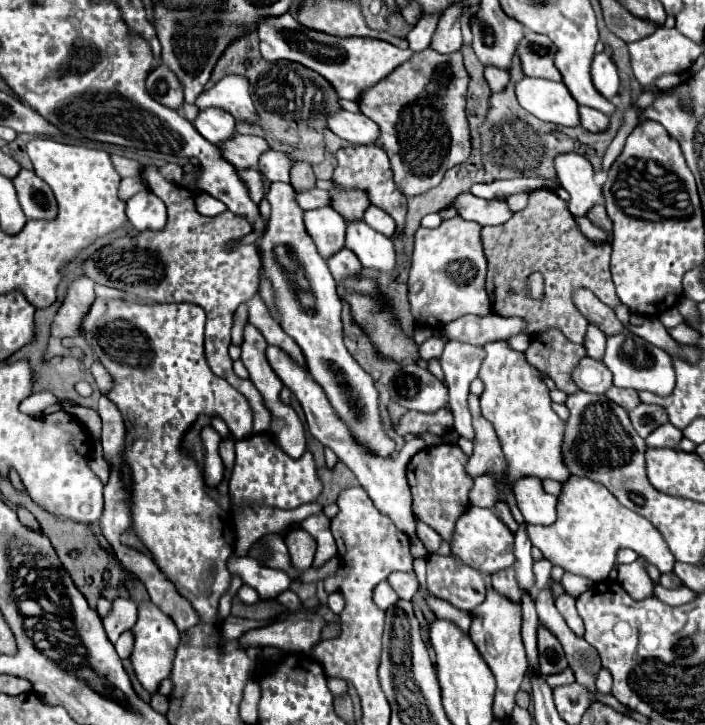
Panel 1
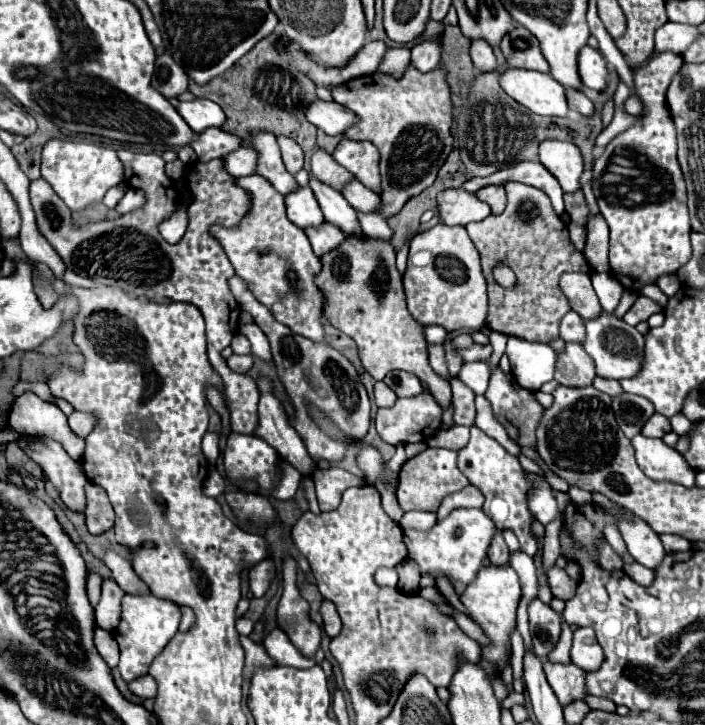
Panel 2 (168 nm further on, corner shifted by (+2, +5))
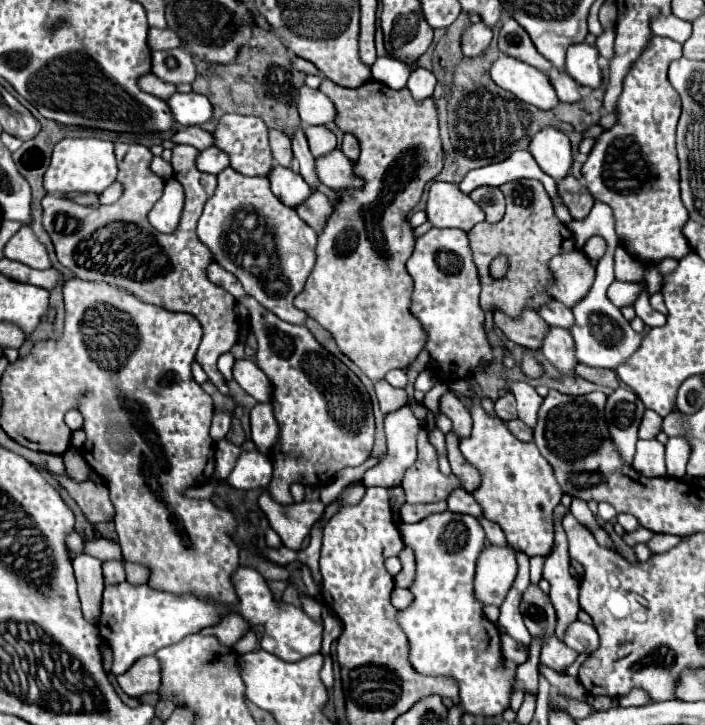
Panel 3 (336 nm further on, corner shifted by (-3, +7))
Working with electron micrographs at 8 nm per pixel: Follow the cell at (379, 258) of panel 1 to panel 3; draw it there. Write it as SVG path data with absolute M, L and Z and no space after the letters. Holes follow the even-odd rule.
M296 132L292 136L292 150L294 150L294 158L300 162L300 176L312 186L312 190L318 190L320 188L320 180L318 180L318 172L314 172L314 156L308 148L308 140L306 136L300 132Z

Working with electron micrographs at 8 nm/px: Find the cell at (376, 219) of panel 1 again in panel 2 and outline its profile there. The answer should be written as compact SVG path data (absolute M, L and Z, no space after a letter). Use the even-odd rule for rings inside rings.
M353 178L351 182L347 182L347 184L341 188L341 194L343 194L343 198L345 198L355 210L361 210L361 212L375 212L375 210L381 206L379 194L375 194L373 190L369 190L367 186L363 186L357 178Z

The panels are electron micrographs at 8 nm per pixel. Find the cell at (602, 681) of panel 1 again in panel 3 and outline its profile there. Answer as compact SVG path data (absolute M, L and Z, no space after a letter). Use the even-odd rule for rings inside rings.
M576 620L568 630L566 630L566 638L564 644L568 648L574 648L578 654L592 654L594 650L598 650L598 632L594 626L584 624L580 620Z

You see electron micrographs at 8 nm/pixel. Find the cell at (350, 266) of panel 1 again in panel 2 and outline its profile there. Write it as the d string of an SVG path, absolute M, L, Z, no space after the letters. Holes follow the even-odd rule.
M323 222L321 226L309 226L305 228L305 234L313 246L313 252L317 256L333 250L333 246L339 246L345 240L345 234L341 232L341 228L337 228L331 222Z

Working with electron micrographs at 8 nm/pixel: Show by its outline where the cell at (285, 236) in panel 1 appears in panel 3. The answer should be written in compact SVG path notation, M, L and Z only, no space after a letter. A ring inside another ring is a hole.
M226 168L218 174L218 190L206 202L204 212L198 220L198 238L212 250L214 260L228 272L232 272L244 286L246 294L256 298L264 308L274 312L278 318L290 324L304 324L308 320L306 312L294 308L294 298L302 292L314 264L316 264L316 242L318 236L310 226L302 222L294 208L286 208L272 192L270 182L266 178L242 176L232 168Z

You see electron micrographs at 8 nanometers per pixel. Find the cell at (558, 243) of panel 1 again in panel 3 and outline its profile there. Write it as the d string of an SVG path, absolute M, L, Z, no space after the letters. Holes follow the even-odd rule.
M518 180L502 184L500 190L506 196L506 214L500 222L488 224L480 222L470 232L470 246L474 252L474 262L478 266L478 274L482 280L480 306L484 312L504 312L510 318L522 316L526 308L538 312L538 308L550 304L554 296L550 296L550 284L554 284L554 276L550 272L550 260L562 252L572 250L574 236L564 226L552 210L552 200L536 180ZM506 254L510 258L510 270L502 280L494 280L488 272L490 262Z

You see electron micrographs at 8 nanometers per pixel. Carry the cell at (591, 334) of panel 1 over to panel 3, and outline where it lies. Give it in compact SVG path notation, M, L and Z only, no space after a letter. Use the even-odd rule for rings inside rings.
M550 302L548 306L540 308L538 312L550 326L558 326L558 328L566 328L570 330L570 324L574 324L574 314L570 312L568 306L562 306L560 302Z

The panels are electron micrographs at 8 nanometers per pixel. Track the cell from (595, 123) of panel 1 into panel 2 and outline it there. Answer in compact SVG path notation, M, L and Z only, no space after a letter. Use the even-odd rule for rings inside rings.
M567 88L567 102L569 102L569 108L583 114L583 116L589 116L593 114L593 102L581 92L581 90L573 90L573 88Z

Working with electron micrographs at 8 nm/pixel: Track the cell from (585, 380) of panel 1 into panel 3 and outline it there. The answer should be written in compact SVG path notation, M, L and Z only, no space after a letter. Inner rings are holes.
M550 328L544 338L542 354L550 360L560 374L574 374L578 358L574 356L574 340L564 328Z

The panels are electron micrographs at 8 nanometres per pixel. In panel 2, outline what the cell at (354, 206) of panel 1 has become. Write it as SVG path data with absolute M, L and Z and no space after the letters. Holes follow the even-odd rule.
M315 150L311 156L311 172L321 178L321 182L333 186L335 190L341 190L341 186L345 186L345 182L349 182L349 178L353 178L353 174L349 174L341 164L337 164L333 160L333 156L325 150Z

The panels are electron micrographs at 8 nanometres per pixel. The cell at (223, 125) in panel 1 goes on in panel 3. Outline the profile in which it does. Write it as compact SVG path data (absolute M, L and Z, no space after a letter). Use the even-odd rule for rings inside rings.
M176 92L166 102L174 114L174 120L182 126L200 126L200 124L208 122L214 114L210 100L202 94L194 94L194 92L180 94L180 92Z

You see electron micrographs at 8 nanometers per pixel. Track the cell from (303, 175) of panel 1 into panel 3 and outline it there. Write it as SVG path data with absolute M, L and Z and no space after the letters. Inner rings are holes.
M270 130L270 148L272 148L272 156L274 160L284 166L284 168L290 168L290 162L292 162L292 148L290 148L292 140L282 134L280 130Z

